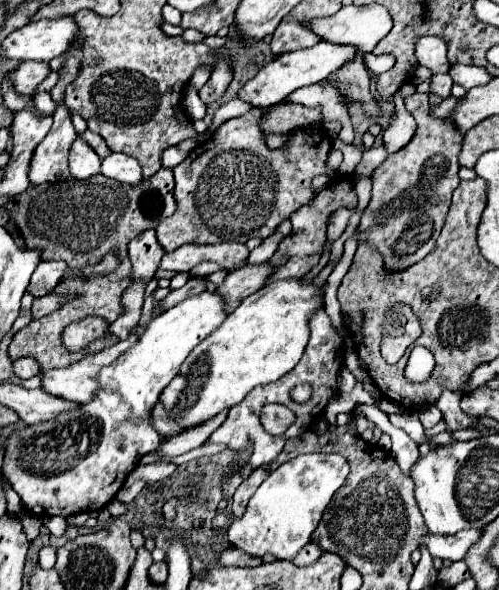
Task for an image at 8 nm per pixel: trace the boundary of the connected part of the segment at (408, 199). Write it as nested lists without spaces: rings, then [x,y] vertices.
[[[413,94],[405,98],[405,108],[417,122],[415,136],[401,150],[373,172],[371,200],[359,222],[357,242],[367,242],[377,248],[383,258],[385,272],[407,270],[421,262],[435,248],[435,240],[443,228],[451,194],[459,184],[459,152],[463,134],[449,118],[433,118],[429,114],[429,94]]]

